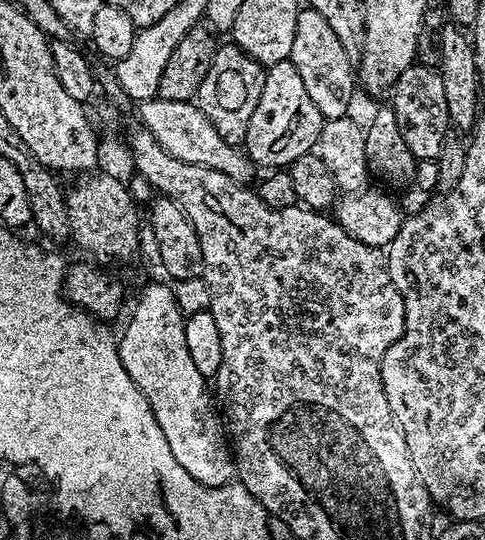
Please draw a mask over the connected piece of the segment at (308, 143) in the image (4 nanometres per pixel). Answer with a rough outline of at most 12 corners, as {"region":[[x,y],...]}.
{"region":[[289,59],[269,64],[244,140],[251,162],[286,169],[324,120]]}

